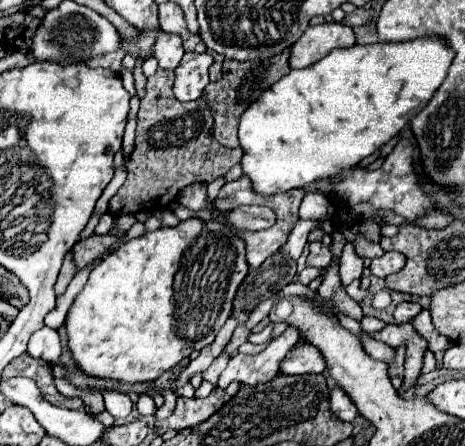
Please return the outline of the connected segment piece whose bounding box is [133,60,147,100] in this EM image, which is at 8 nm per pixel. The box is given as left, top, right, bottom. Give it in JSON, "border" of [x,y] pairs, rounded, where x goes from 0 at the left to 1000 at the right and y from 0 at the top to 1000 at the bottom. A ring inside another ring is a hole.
{"border":[[[295,135],[295,148],[290,148],[286,170],[290,170],[290,197],[295,197],[295,211],[299,211],[299,224],[303,224],[303,220],[312,215],[312,188],[316,188],[316,175],[312,175],[312,166],[303,161],[303,135]]]}

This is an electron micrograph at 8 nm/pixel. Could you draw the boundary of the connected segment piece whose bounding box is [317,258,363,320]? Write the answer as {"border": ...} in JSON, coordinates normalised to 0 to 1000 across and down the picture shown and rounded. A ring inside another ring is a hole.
{"border":[[[716,578],[712,592],[699,601],[699,614],[695,614],[695,632],[686,641],[686,664],[690,668],[703,668],[703,673],[716,673],[720,686],[729,695],[738,695],[746,709],[763,713],[763,717],[776,717],[781,713],[781,700],[776,700],[776,686],[755,673],[733,637],[733,623],[729,623],[729,583]]]}

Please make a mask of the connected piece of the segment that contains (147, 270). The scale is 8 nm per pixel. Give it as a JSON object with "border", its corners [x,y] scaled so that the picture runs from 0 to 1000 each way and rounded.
{"border":[[[424,489],[398,493],[376,511],[342,511],[333,520],[316,520],[303,534],[277,538],[269,543],[256,561],[247,561],[243,570],[230,570],[191,614],[191,628],[183,637],[183,646],[166,659],[157,686],[144,700],[144,717],[140,717],[140,735],[144,735],[144,753],[148,753],[148,789],[161,807],[161,816],[174,825],[178,839],[200,843],[200,848],[226,848],[226,852],[252,852],[252,857],[273,857],[273,861],[295,861],[295,857],[329,857],[338,852],[351,834],[359,834],[363,825],[372,825],[381,812],[389,812],[394,803],[406,803],[411,789],[428,789],[432,780],[441,780],[445,771],[454,771],[467,753],[467,744],[475,740],[475,731],[484,726],[484,717],[492,713],[497,695],[501,695],[501,668],[505,655],[514,646],[514,637],[523,632],[523,623],[531,619],[531,583],[527,583],[527,565],[523,565],[523,543],[510,538],[510,529],[497,529],[497,520],[488,520],[488,511],[480,511],[467,493],[454,493],[445,502],[437,502]]]}

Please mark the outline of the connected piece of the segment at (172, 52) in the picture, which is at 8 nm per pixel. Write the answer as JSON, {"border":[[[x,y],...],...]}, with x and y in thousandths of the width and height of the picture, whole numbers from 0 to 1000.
{"border":[[[342,76],[338,94],[333,94],[333,130],[342,139],[342,152],[355,157],[376,157],[381,143],[389,139],[398,112],[389,103],[385,81],[376,76]]]}

